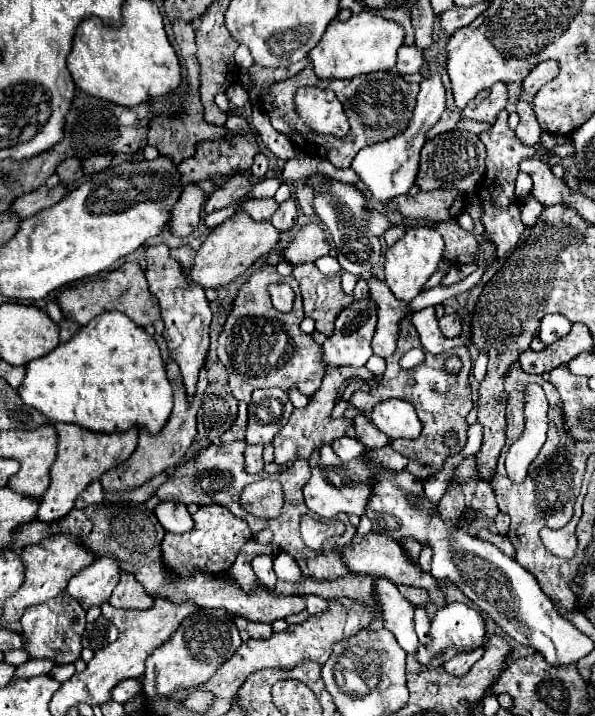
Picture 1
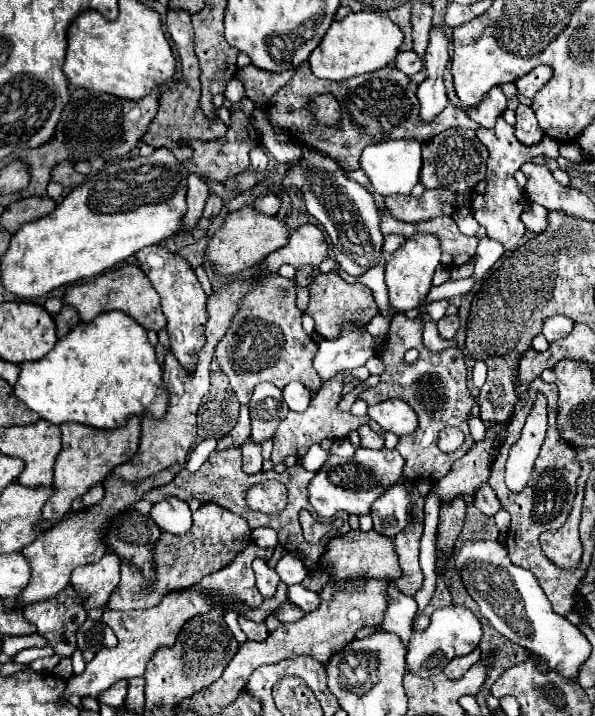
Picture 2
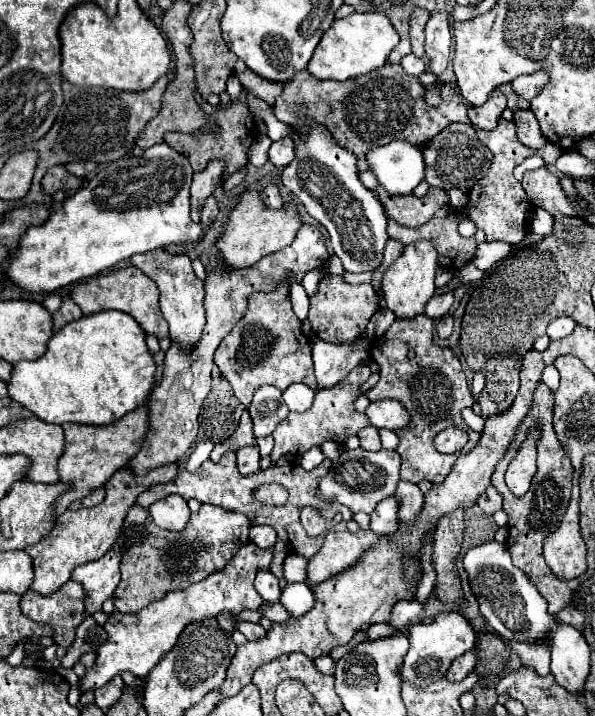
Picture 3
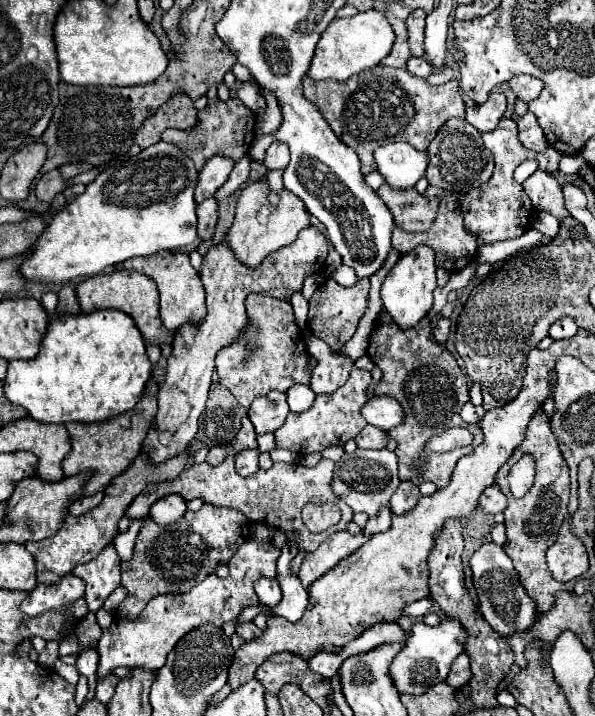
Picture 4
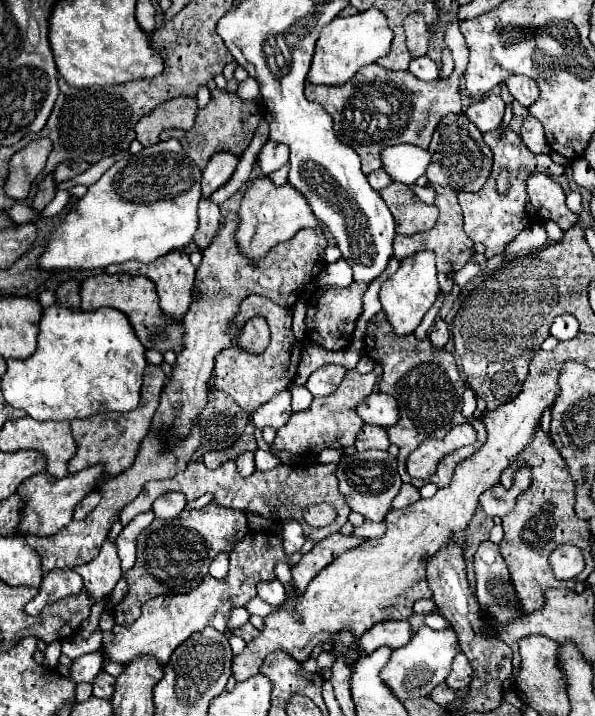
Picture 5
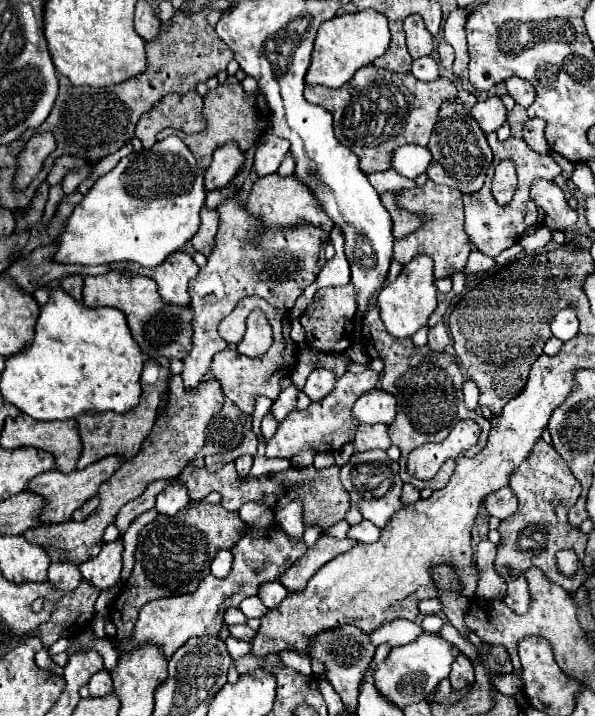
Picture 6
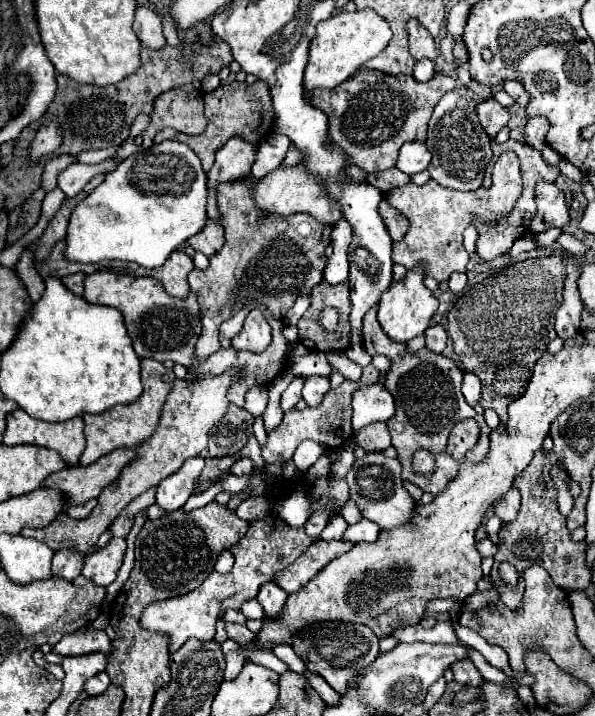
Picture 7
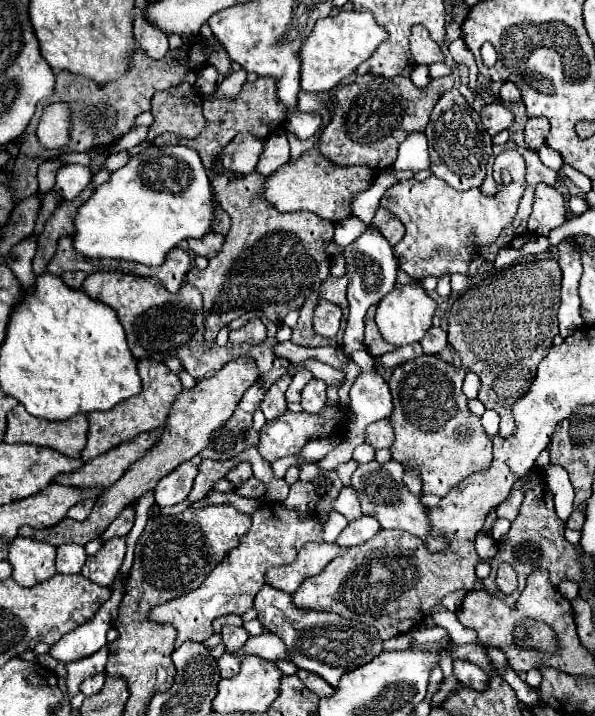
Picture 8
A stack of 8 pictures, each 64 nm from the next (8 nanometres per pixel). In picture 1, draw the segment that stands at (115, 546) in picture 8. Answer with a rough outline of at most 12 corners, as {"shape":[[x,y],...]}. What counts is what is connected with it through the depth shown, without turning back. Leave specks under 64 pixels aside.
{"shape":[[96,558],[68,582],[84,610],[108,602],[118,562]]}

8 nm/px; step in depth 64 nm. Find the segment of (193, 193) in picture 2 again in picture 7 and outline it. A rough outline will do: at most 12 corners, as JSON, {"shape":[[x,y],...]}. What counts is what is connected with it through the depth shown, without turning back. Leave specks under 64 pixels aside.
{"shape":[[232,136],[218,152],[208,188],[248,176],[256,144]]}

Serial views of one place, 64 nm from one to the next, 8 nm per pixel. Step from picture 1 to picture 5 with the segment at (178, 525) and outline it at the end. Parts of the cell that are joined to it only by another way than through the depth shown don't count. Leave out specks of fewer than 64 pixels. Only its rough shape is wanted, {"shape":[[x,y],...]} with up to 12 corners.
{"shape":[[180,492],[160,496],[152,512],[156,518],[172,520],[186,508]]}

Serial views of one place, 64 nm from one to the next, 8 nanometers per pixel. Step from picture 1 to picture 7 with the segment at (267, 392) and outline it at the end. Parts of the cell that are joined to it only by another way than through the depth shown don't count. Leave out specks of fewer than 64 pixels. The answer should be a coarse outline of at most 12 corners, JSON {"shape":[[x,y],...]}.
{"shape":[[296,376],[280,398],[280,410],[288,412],[300,402],[304,376]]}

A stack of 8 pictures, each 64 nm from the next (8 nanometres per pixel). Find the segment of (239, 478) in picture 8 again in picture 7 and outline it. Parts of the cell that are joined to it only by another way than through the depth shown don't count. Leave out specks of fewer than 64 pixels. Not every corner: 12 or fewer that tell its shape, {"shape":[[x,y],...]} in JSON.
{"shape":[[240,458],[232,464],[232,474],[250,474],[254,464],[250,458]]}

